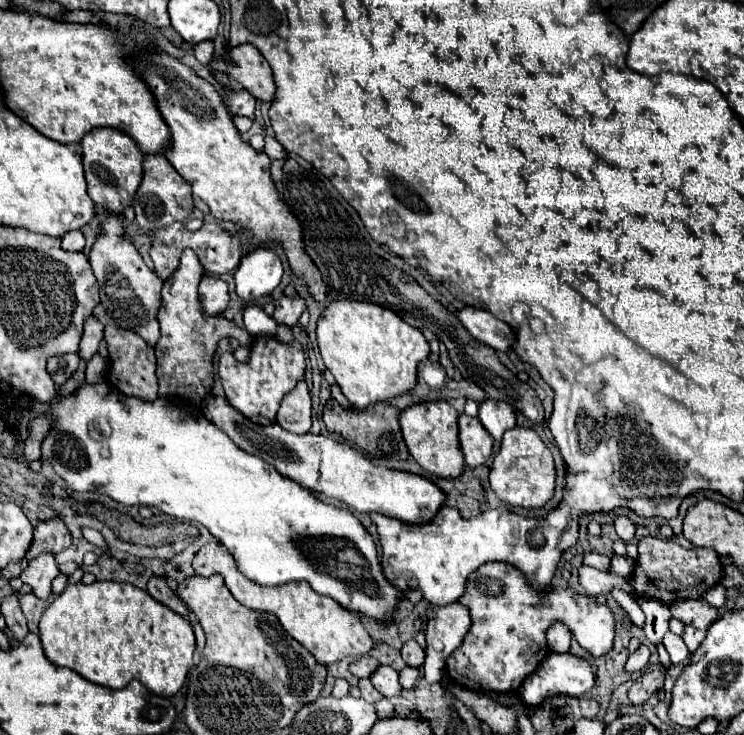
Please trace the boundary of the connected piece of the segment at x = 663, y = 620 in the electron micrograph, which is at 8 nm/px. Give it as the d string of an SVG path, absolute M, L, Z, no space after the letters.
M638 598L638 606L642 608L642 612L646 614L646 624L644 624L644 632L648 636L650 642L662 642L662 636L668 632L668 620L670 610L668 604L656 600L656 598Z

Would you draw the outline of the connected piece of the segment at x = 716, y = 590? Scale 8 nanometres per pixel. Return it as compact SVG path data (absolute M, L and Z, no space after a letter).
M716 584L714 588L710 588L710 592L704 592L702 598L718 609L727 601L726 588L722 584Z

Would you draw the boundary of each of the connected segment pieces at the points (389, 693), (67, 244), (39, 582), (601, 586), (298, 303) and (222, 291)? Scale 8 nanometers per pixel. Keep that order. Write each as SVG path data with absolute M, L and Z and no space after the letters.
M380 666L374 670L374 674L370 676L370 682L372 686L384 694L386 698L394 698L400 694L400 682L398 682L398 672L390 666Z
M80 230L68 232L68 236L62 238L62 250L68 250L68 252L82 252L84 244L86 244L86 240Z
M40 554L32 562L28 562L26 570L22 572L22 582L32 586L32 592L38 598L48 598L50 596L50 582L58 576L58 566L56 566L56 556L54 554Z
M582 566L580 570L580 586L586 596L600 596L612 592L616 586L624 586L626 592L630 592L628 586L632 586L632 576L620 576L614 572L602 572L590 566Z
M282 296L276 302L276 310L274 310L274 320L278 324L286 324L286 326L296 326L300 314L306 310L306 302L304 298L290 298L290 296Z
M204 276L200 282L200 302L206 314L222 314L228 308L230 300L230 288L222 278L216 276Z

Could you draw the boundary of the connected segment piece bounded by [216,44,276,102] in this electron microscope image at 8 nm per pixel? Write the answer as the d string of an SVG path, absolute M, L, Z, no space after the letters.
M250 44L236 46L230 50L230 64L216 62L220 72L226 72L230 78L240 82L252 96L262 102L272 102L276 94L276 84L272 78L272 68L258 48Z

